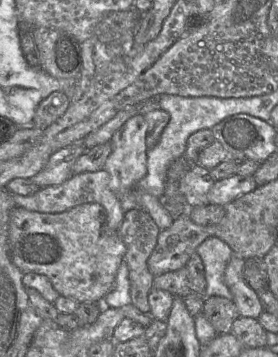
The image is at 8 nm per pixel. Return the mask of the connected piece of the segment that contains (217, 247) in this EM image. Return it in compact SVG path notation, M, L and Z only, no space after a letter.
M217 237L205 239L196 249L205 271L206 290L204 298L220 296L232 299L232 294L224 283L224 272L234 255L232 249Z

